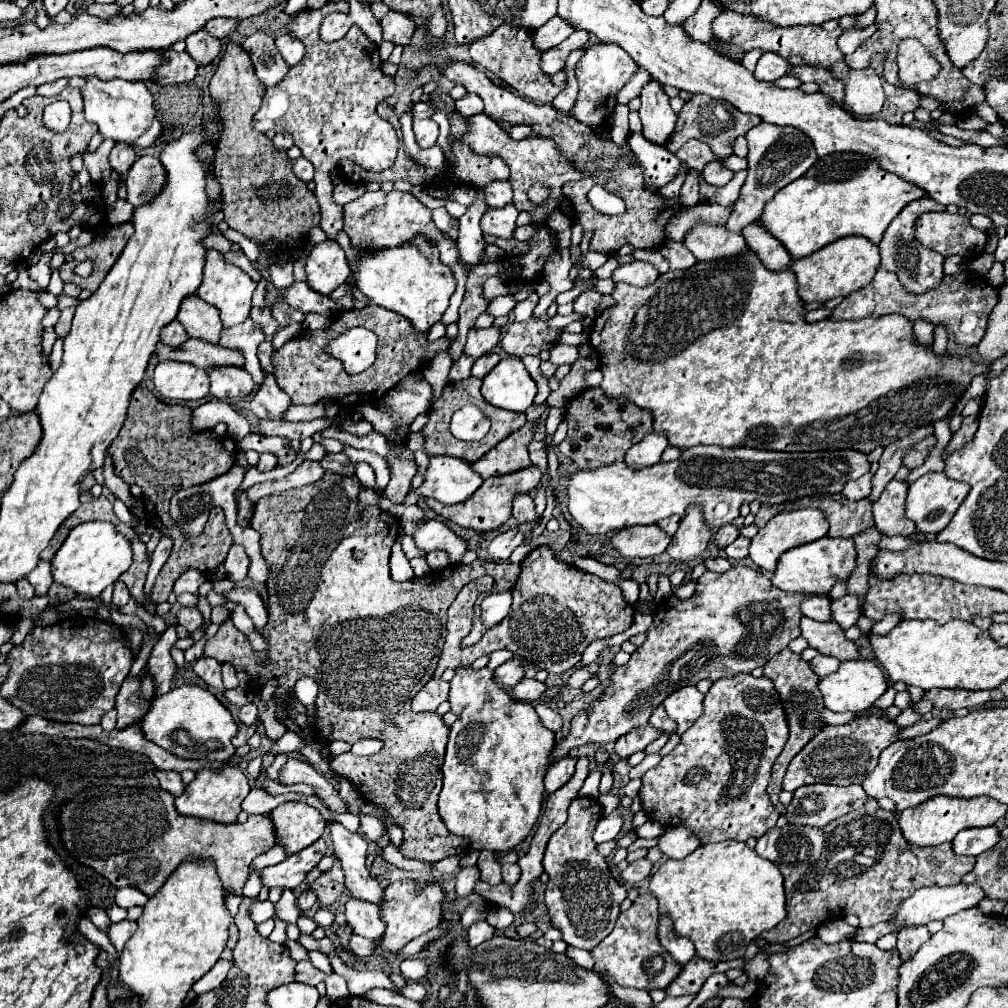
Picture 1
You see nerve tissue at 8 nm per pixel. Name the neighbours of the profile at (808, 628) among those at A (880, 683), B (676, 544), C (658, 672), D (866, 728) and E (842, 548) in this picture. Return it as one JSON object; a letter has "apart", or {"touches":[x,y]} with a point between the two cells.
{"A":{"touches":[851,659]},"B":"apart","C":{"touches":[800,625]},"D":"apart","E":"apart"}

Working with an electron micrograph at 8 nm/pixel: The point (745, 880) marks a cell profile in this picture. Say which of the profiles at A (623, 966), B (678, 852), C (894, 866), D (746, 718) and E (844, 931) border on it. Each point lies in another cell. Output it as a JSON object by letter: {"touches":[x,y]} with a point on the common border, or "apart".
{"A":{"touches":[657,901]},"B":{"touches":[687,855]},"C":{"touches":[784,893]},"D":{"touches":[723,841]},"E":"apart"}

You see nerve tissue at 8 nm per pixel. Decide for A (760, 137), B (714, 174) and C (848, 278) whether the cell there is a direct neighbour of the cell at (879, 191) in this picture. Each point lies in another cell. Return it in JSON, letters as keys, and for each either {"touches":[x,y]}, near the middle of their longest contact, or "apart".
{"A":{"touches":[786,186]},"B":"apart","C":{"touches":[837,240]}}

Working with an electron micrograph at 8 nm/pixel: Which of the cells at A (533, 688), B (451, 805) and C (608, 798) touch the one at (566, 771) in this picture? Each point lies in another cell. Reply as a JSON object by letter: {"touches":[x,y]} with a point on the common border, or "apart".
{"A":"apart","B":{"touches":[544,777]},"C":"apart"}

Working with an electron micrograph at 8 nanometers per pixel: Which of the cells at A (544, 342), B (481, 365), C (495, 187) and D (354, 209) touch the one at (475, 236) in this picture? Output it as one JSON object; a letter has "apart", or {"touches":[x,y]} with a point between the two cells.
{"A":"apart","B":"apart","C":{"touches":[484,197]},"D":{"touches":[456,247]}}

